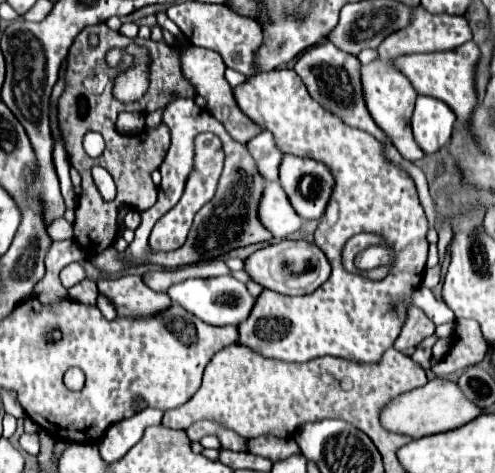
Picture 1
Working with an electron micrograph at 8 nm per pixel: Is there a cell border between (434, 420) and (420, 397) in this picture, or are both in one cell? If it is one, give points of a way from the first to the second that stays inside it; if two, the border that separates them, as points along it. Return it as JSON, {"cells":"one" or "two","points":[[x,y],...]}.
{"cells":"one","points":[[423,409]]}

